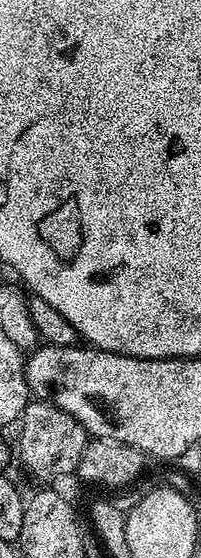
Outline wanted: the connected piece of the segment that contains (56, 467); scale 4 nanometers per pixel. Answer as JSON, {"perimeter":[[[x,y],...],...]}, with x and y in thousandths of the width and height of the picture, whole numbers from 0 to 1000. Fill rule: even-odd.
{"perimeter":[[[144,719],[100,744],[100,828],[179,857],[318,857],[378,849],[408,810],[438,801],[448,780],[308,731],[244,720]]]}

